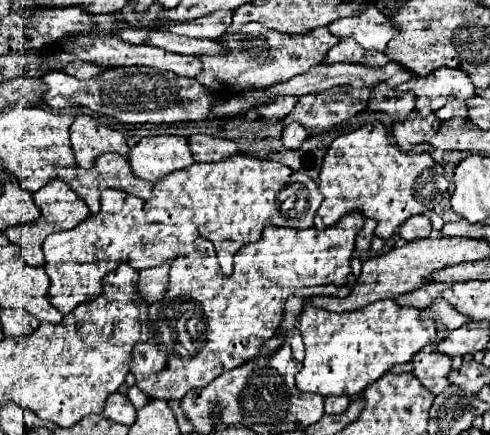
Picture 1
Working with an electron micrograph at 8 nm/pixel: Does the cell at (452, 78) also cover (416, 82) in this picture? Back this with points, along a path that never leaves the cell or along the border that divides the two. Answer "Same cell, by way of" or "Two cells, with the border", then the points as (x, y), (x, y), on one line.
Same cell, by way of (434, 90)

